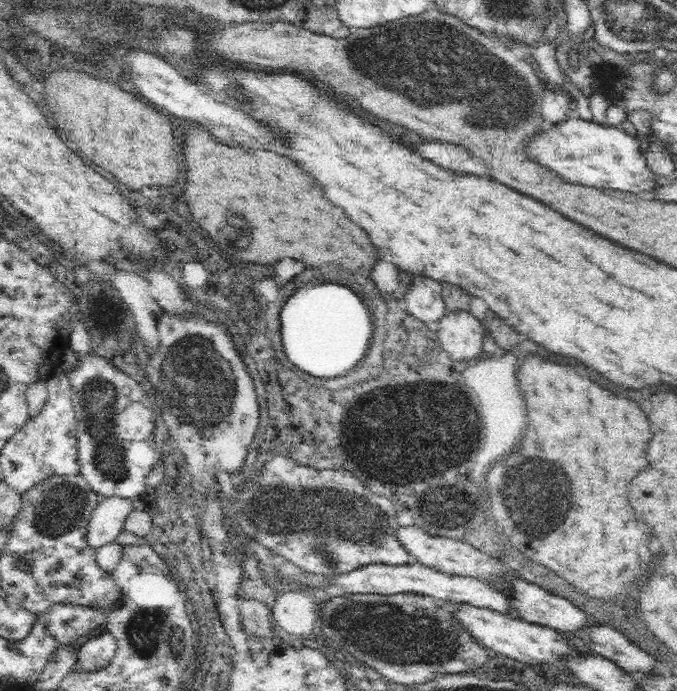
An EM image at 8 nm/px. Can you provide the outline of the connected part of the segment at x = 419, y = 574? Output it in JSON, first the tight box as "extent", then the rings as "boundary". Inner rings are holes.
{"extent":[337,562,507,613],"boundary":[[[418,562],[414,564],[367,564],[359,566],[344,575],[338,575],[337,580],[344,592],[374,593],[392,596],[403,593],[416,593],[434,598],[435,601],[464,601],[474,603],[478,607],[490,607],[506,613],[507,602],[490,584],[482,579],[466,575],[451,575],[432,567],[425,567]]]}

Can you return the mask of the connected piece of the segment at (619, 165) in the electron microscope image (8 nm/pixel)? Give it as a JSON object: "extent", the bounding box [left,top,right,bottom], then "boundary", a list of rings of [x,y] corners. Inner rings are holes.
{"extent":[534,117,660,194],"boundary":[[[573,117],[571,120],[552,126],[550,132],[544,132],[540,140],[534,144],[536,156],[544,160],[544,164],[558,170],[562,176],[570,180],[598,186],[598,188],[616,188],[616,191],[642,194],[656,192],[660,188],[659,175],[648,165],[647,153],[642,150],[641,138],[628,134],[622,126],[596,124]]]}

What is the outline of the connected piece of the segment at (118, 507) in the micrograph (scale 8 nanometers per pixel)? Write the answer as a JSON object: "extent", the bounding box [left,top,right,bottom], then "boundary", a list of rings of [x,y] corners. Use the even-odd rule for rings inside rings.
{"extent":[86,498,131,549],"boundary":[[[99,498],[86,526],[86,544],[97,549],[114,542],[116,536],[122,532],[124,522],[131,510],[130,499]]]}

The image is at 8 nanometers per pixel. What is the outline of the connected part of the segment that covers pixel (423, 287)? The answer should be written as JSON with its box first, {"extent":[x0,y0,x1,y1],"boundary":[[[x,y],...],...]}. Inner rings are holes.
{"extent":[404,275,448,324],"boundary":[[[416,275],[413,283],[410,283],[404,306],[416,320],[424,324],[439,323],[448,313],[441,281]]]}

